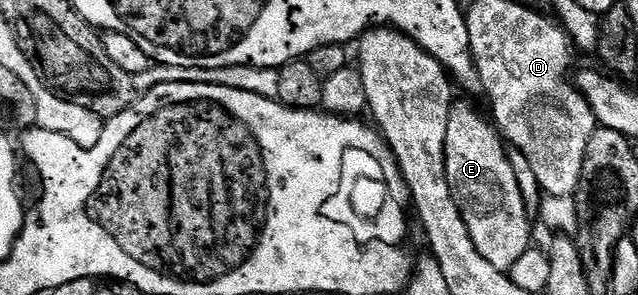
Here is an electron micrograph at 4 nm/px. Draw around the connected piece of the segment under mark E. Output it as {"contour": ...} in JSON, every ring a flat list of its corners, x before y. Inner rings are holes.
{"contour":[[454,103,445,139,447,186,451,186,451,194,459,206,459,214,463,214,463,222,467,222,467,230,471,230,475,250,479,250,495,270,508,273,531,248,531,215,525,209,523,194,507,155,506,141,486,117,485,120,471,105]]}

